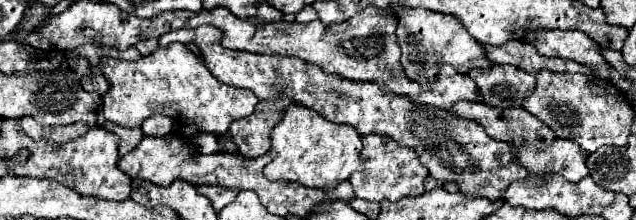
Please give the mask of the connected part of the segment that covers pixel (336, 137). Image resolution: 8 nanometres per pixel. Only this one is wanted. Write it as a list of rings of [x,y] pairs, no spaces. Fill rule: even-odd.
[[[289,105],[281,123],[273,129],[273,147],[271,163],[265,167],[265,177],[269,181],[287,181],[299,183],[311,189],[331,191],[339,183],[347,181],[351,173],[361,169],[361,135],[349,127],[327,121],[323,115],[303,107]]]

